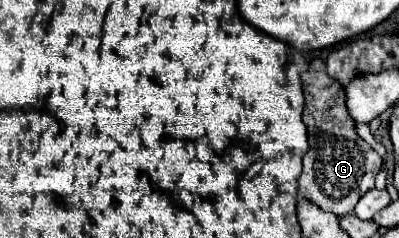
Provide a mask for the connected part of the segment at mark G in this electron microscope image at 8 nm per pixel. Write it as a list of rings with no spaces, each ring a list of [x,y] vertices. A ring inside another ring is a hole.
[[[314,58],[308,66],[306,72],[302,72],[302,86],[304,86],[304,112],[302,112],[302,120],[308,128],[308,142],[310,148],[304,156],[304,172],[298,178],[298,194],[308,198],[310,202],[318,204],[322,210],[332,212],[336,216],[346,216],[354,212],[356,202],[374,188],[374,178],[382,166],[382,158],[378,156],[378,152],[356,134],[356,124],[346,108],[346,92],[344,86],[330,78],[326,74],[326,64],[320,58]]]

